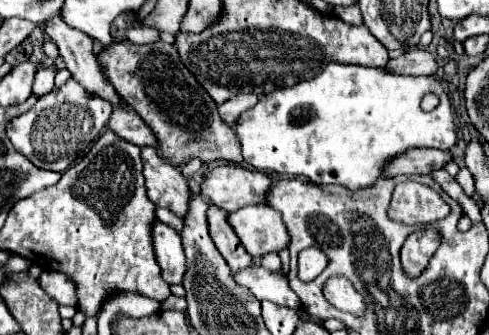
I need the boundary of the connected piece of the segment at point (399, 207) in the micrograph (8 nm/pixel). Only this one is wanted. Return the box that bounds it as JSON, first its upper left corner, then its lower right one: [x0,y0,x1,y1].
[388,182,450,224]

